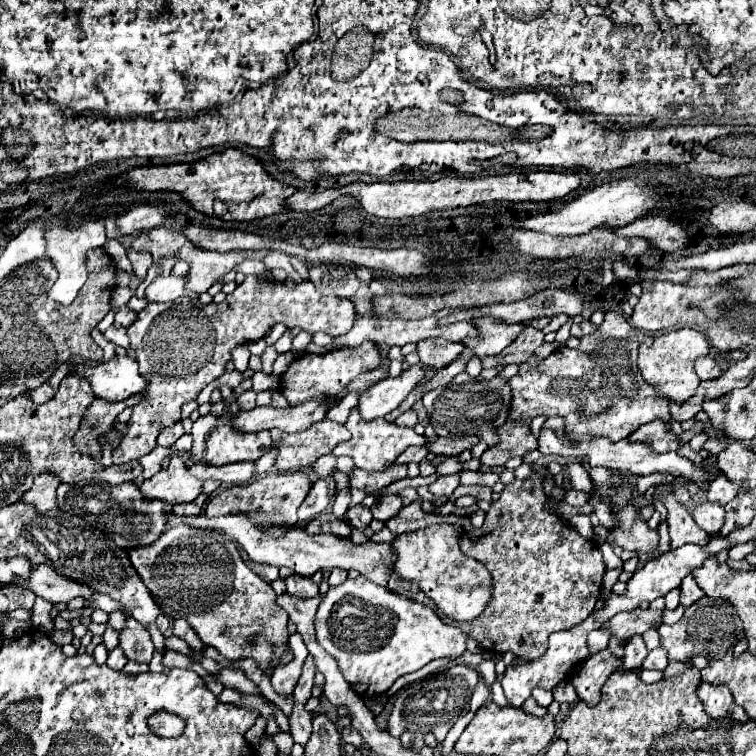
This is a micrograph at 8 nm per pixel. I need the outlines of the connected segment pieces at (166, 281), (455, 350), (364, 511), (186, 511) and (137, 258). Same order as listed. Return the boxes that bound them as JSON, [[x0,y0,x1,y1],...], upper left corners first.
[[145,275,187,303],[417,337,463,369],[347,505,373,529],[173,495,205,515],[127,249,153,279]]

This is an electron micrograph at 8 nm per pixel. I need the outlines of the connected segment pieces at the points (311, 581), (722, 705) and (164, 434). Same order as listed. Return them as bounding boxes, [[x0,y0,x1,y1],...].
[[285,571,323,597],[697,681,747,723],[157,423,185,447]]

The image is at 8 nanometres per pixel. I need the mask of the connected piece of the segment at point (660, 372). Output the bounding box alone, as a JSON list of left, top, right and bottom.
[637,329,709,403]

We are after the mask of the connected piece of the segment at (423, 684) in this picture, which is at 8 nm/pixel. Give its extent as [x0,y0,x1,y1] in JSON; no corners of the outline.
[389,665,479,743]

